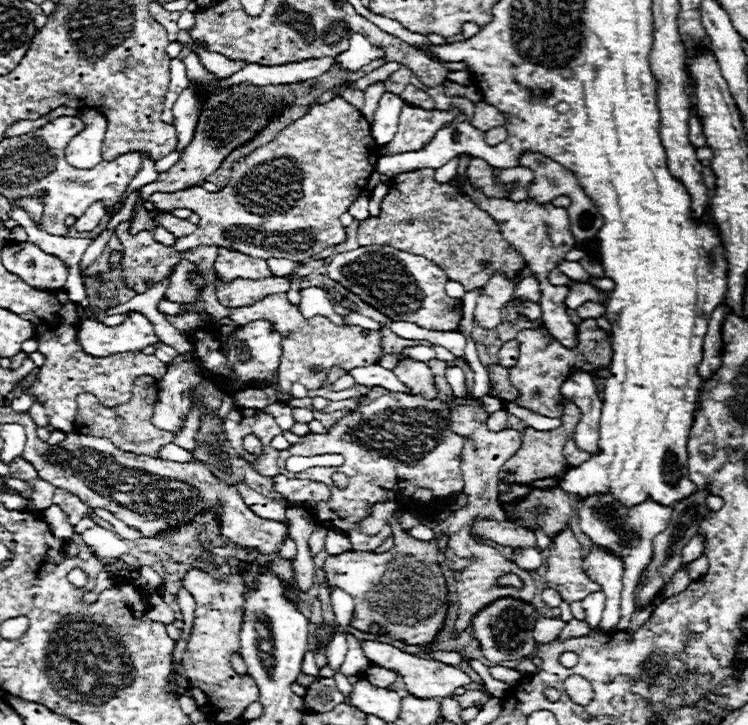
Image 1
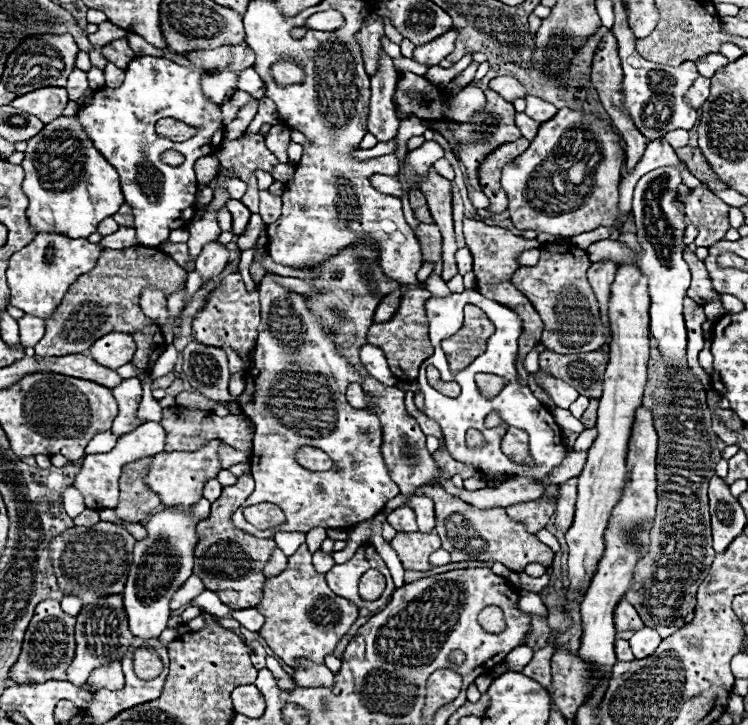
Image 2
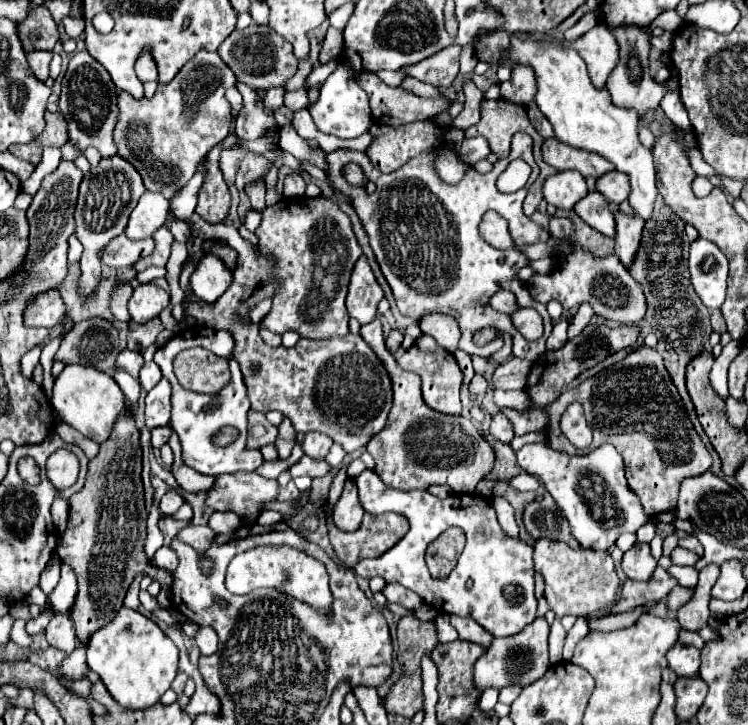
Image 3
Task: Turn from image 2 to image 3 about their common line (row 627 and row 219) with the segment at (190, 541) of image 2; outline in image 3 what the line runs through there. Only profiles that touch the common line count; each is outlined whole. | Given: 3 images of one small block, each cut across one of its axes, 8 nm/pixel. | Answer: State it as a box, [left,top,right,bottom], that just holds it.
[124,192,170,240]

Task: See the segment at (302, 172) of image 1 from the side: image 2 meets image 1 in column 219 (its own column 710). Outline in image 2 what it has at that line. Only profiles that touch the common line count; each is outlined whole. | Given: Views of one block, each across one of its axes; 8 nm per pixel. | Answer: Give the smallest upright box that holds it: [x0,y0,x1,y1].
[686,188,730,248]

